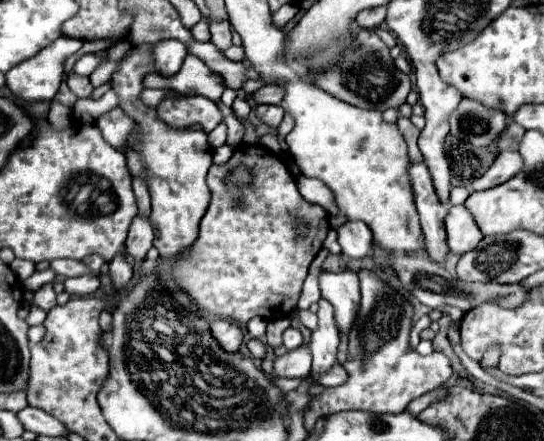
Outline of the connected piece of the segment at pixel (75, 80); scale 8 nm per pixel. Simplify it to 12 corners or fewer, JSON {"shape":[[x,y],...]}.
{"shape":[[66,77],[68,87],[78,97],[90,97],[94,89],[88,77]]}

